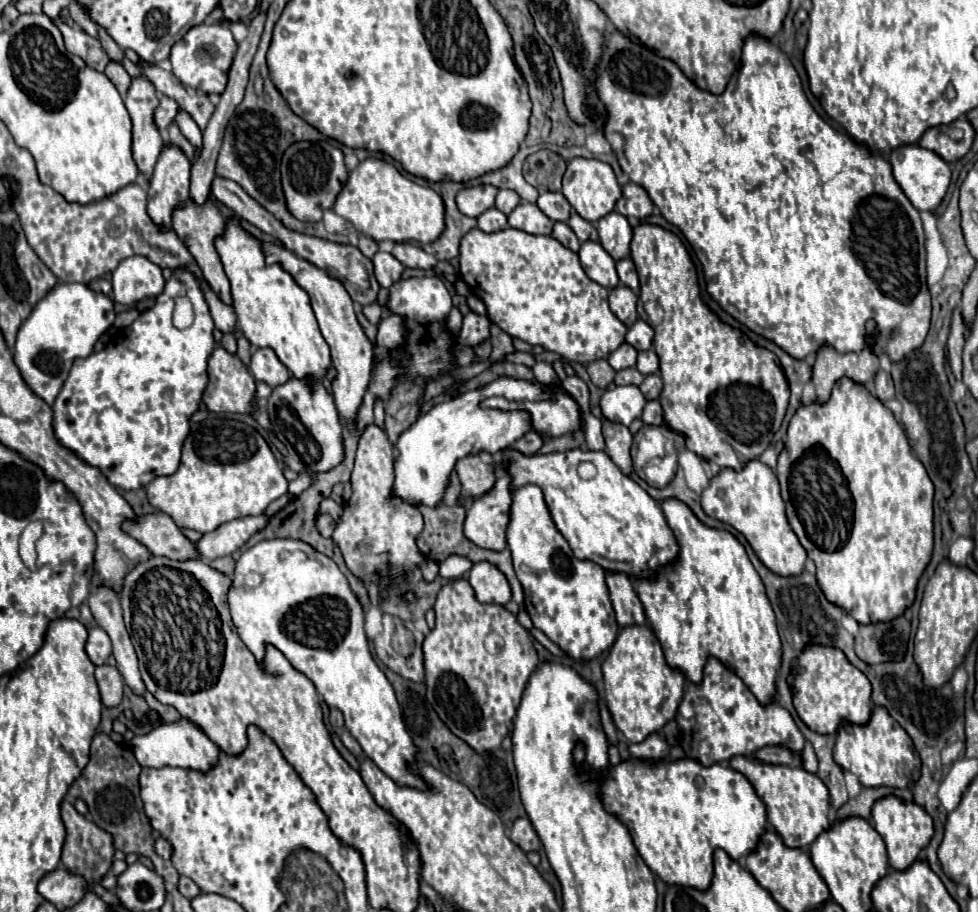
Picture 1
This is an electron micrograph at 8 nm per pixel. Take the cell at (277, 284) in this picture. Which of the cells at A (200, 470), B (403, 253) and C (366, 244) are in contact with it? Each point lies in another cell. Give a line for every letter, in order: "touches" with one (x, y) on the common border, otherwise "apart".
A: apart
B: apart
C: apart

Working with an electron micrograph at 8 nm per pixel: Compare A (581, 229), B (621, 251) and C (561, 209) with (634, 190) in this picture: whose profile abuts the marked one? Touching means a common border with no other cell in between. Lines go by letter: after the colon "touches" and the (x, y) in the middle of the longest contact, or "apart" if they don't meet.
A: apart
B: touches (622, 214)
C: apart

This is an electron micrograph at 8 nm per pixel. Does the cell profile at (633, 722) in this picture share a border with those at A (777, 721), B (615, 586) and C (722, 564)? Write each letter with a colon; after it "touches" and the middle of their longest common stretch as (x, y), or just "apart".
A: touches (680, 699)
B: touches (632, 624)
C: touches (664, 654)

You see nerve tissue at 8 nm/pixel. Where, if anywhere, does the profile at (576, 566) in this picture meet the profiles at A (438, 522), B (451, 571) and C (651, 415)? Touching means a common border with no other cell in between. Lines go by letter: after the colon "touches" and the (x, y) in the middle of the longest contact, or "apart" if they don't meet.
A: touches (517, 576)
B: apart
C: apart

